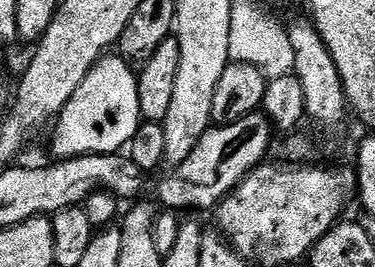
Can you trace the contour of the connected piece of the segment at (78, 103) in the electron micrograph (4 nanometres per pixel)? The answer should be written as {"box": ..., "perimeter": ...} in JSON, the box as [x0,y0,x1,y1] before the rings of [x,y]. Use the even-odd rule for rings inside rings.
{"box":[54,53,143,160],"perimeter":[[[107,53],[98,60],[96,65],[80,81],[80,89],[72,93],[68,105],[62,114],[57,116],[54,127],[54,156],[55,160],[74,159],[77,155],[113,155],[121,152],[132,141],[138,124],[143,122],[138,100],[138,76],[135,68],[127,63],[117,53]]]}

